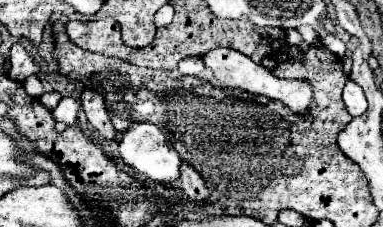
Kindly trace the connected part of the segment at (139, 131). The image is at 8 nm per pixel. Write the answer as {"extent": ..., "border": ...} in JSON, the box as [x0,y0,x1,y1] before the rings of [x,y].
{"extent":[118,122,180,182],"border":[[[134,122],[126,132],[122,132],[122,140],[120,140],[118,152],[120,152],[120,158],[128,166],[132,166],[140,174],[144,174],[148,180],[174,182],[180,176],[180,156],[172,148],[172,144],[166,140],[164,132],[158,126],[154,126],[154,124]]]}

